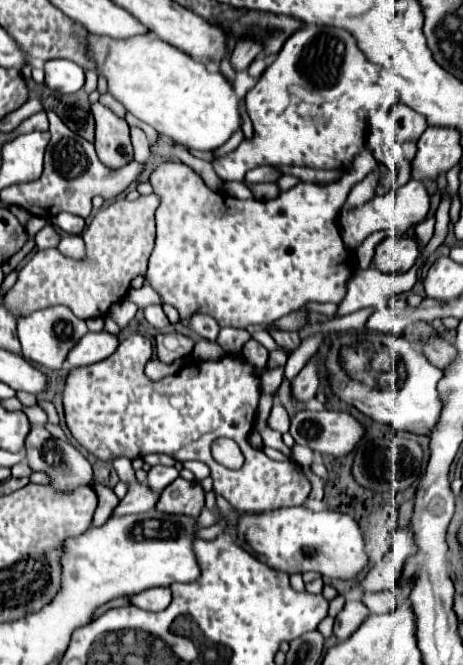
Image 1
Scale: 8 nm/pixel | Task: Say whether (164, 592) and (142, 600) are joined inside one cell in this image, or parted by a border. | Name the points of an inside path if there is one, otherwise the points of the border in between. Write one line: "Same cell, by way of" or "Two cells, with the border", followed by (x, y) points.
Same cell, by way of (152, 594)

